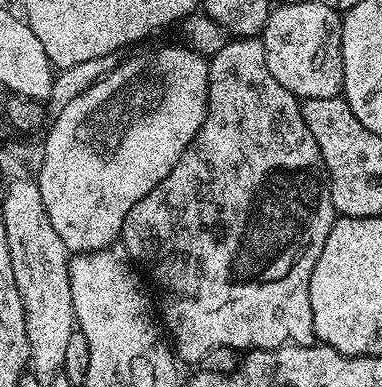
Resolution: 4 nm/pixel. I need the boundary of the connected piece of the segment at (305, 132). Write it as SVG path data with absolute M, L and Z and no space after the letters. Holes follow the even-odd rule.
M231 38L218 52L209 56L208 62L210 88L206 94L206 120L202 122L202 128L184 149L184 153L168 175L160 180L143 199L136 201L132 209L128 209L120 236L120 243L126 246L125 254L135 264L143 263L146 266L145 274L148 279L148 274L150 274L149 282L151 284L154 282L158 286L156 307L160 312L161 326L173 340L172 350L175 356L183 364L186 362L194 363L194 365L201 364L204 353L208 353L208 349L217 347L261 349L263 347L284 347L287 343L306 345L315 342L312 305L310 304L310 278L312 269L320 257L320 249L324 249L324 241L328 241L328 233L336 218L334 203L330 199L326 163L322 160L322 154L316 145L316 137L312 137L308 125L304 125L299 100L288 89L284 89L284 85L280 85L280 81L276 81L272 73L268 73L268 61L264 61L264 45L261 38ZM274 227L288 227L288 229L294 229L294 233L308 233L308 239L300 239L300 241L306 241L312 245L310 251L300 251L300 255L306 255L306 257L300 261L300 265L292 267L292 273L288 273L282 285L274 285Z

